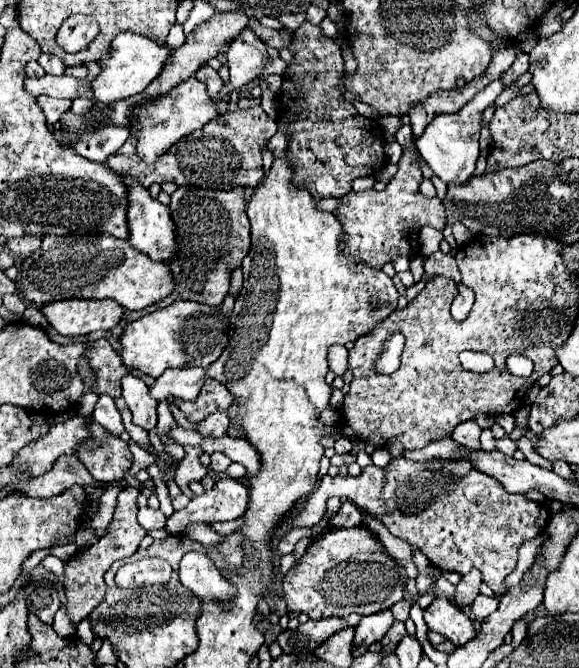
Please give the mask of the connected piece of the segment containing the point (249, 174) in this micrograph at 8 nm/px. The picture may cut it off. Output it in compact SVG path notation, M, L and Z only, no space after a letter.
M262 106L250 110L226 112L218 120L210 120L202 130L192 132L184 140L178 140L160 160L144 164L136 156L136 140L130 136L124 146L106 160L106 164L118 174L134 176L144 188L158 182L176 182L178 186L196 186L210 190L232 190L236 186L256 188L264 176L262 170L262 148L276 134L278 124L272 120Z

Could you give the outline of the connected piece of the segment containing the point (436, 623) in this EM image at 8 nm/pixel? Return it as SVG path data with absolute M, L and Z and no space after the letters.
M436 598L424 610L424 622L434 632L446 636L454 646L462 646L476 636L472 620L446 598Z

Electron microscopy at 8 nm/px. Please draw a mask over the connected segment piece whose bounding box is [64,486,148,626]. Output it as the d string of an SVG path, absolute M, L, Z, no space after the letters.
M130 486L124 488L118 494L118 506L116 506L114 518L112 518L110 526L106 528L106 532L100 536L100 540L88 548L78 550L78 554L72 560L68 560L64 566L64 592L66 592L66 600L68 600L66 608L68 608L68 618L74 626L78 622L82 622L92 612L92 608L96 608L100 604L100 600L104 600L104 594L106 594L104 574L112 566L112 562L134 554L140 546L140 540L148 534L136 520L136 512L138 512L136 496L138 494L140 494L138 488L130 488Z

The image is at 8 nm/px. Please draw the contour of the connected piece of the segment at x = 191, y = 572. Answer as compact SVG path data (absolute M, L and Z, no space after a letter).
M188 552L180 560L180 582L196 592L202 602L216 600L228 602L236 596L236 588L228 584L228 580L218 572L214 562L204 552Z

